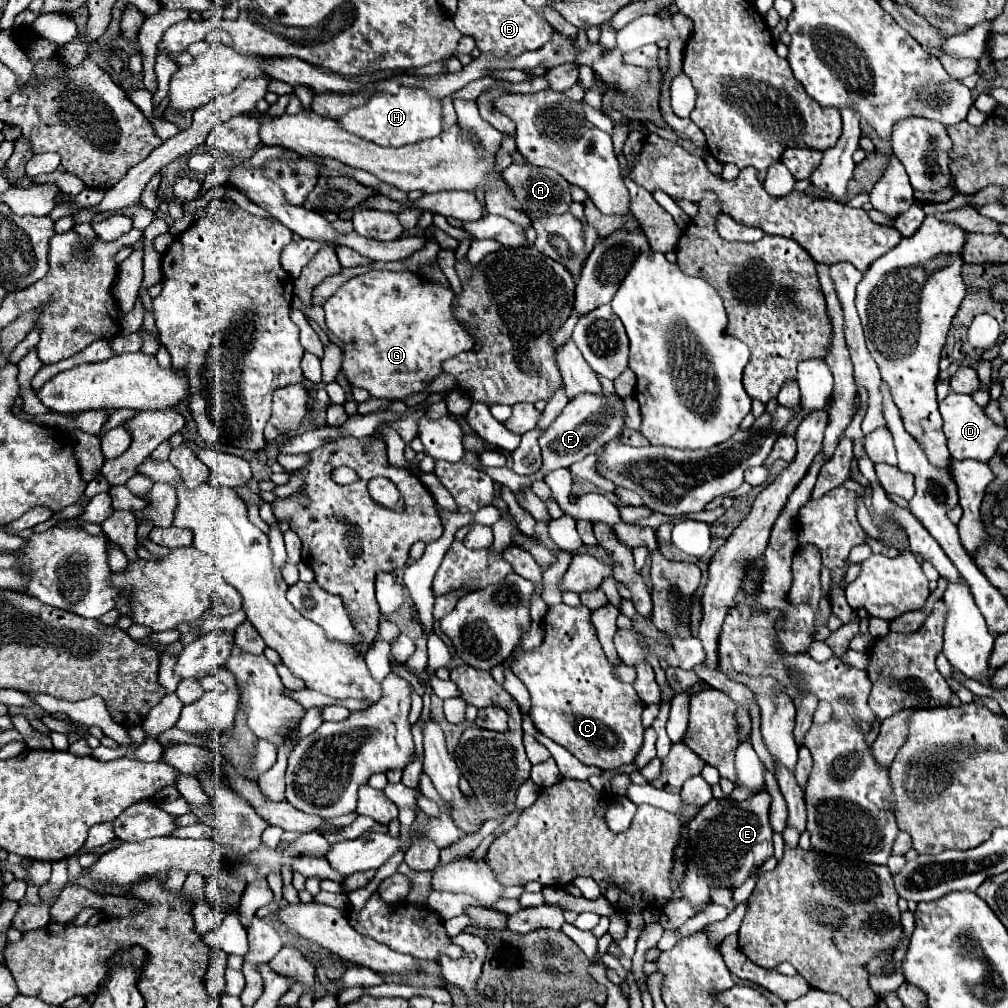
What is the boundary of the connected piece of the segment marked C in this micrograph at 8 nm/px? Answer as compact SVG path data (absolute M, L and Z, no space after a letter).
M554 604L548 606L548 612L544 616L544 630L546 638L540 648L534 652L522 652L512 662L512 672L522 680L522 684L528 688L532 706L530 706L530 718L534 726L554 740L556 744L564 746L570 754L574 754L582 764L598 766L602 770L620 768L624 764L632 764L636 754L642 748L644 738L644 726L642 726L642 710L644 704L638 698L632 684L622 682L614 668L616 662L610 662L602 650L602 644L598 640L596 628L592 624L592 612L586 606L566 606L566 604Z

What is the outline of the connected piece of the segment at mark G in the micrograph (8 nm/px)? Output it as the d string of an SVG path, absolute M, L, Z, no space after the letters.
M370 270L362 276L344 282L334 296L324 302L326 326L344 342L342 372L352 386L366 388L370 396L402 400L412 392L420 392L440 370L440 362L456 356L458 352L470 350L474 346L472 338L464 328L452 318L452 296L450 288L432 284L430 280L414 272L390 272L390 270Z

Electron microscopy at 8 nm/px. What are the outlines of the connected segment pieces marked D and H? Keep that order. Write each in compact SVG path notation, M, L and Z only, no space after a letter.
M950 392L940 402L940 414L942 414L942 420L944 420L944 434L948 438L948 450L958 460L972 458L972 460L988 462L996 454L996 448L998 448L1000 440L1006 436L1006 430L1002 426L996 426L984 414L984 410L972 400L972 396Z
M400 86L398 94L388 94L388 92L374 94L368 98L366 104L350 108L344 116L338 118L338 126L364 140L372 140L388 146L402 146L402 144L412 144L418 140L430 140L438 136L444 124L442 108L444 108L442 98L430 96L426 88Z

